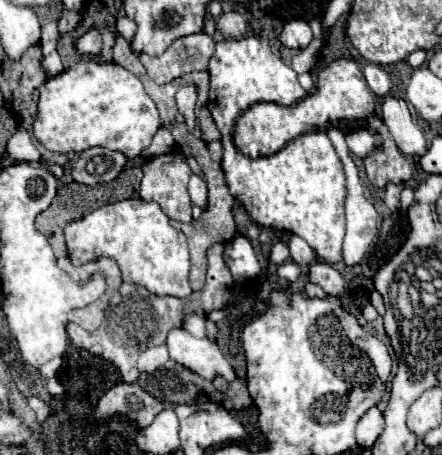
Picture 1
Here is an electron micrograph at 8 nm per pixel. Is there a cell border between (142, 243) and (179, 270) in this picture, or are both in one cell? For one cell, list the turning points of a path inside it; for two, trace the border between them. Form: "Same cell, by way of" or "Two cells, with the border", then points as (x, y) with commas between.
Same cell, by way of (141, 245)

